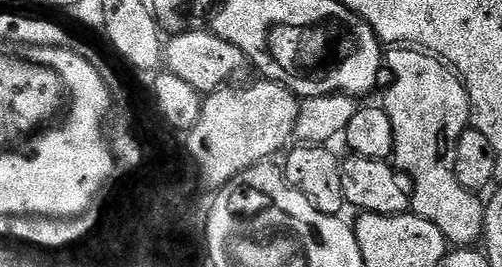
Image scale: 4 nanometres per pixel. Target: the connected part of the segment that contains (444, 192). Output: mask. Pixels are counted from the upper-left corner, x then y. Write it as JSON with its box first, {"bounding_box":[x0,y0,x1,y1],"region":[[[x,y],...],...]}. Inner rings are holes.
{"bounding_box":[384,45,486,249],"region":[[[402,45],[385,56],[384,67],[387,72],[394,74],[394,80],[386,91],[386,103],[384,109],[388,113],[388,121],[392,121],[392,133],[394,134],[393,162],[397,170],[408,180],[412,190],[409,192],[410,211],[419,215],[424,221],[432,221],[436,229],[445,237],[447,244],[458,249],[470,249],[474,243],[483,238],[484,217],[486,208],[483,200],[475,192],[464,189],[460,181],[456,181],[454,172],[454,158],[456,157],[456,145],[460,137],[471,126],[470,98],[461,79],[447,64],[443,63],[437,55],[431,55],[421,49],[411,49]]]}

